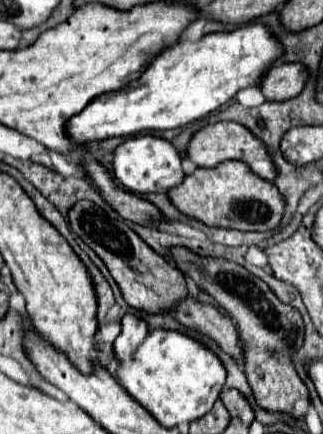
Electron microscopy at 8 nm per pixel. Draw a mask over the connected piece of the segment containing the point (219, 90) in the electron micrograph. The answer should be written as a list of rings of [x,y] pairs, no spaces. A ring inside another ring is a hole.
[[[245,24],[237,26],[231,32],[207,34],[199,42],[179,42],[173,48],[157,54],[151,60],[151,64],[143,70],[143,74],[137,80],[129,82],[125,88],[101,94],[95,100],[91,100],[91,104],[87,104],[79,114],[69,118],[65,134],[73,142],[87,146],[89,142],[101,142],[113,136],[133,136],[147,130],[171,130],[185,126],[229,102],[237,94],[237,90],[247,86],[259,86],[267,66],[277,62],[281,54],[283,54],[281,44],[271,36],[265,24]]]

